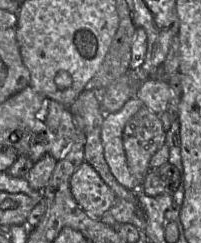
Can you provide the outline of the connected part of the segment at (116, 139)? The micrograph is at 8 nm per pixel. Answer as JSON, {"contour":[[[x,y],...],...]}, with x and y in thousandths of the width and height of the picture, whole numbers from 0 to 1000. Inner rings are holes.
{"contour":[[[692,403],[637,412],[587,461],[522,469],[502,539],[517,654],[557,720],[597,761],[662,786],[701,774],[701,749],[642,704],[607,556],[632,498],[706,440]]]}

